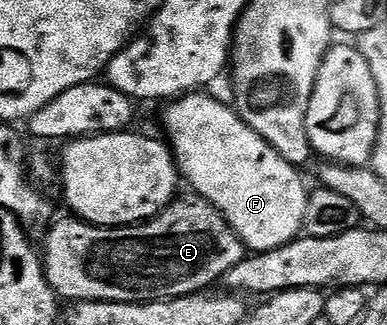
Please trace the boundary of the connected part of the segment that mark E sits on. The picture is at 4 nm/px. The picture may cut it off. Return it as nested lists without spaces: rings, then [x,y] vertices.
[[[197,194],[189,195],[179,195],[159,216],[125,228],[98,228],[77,218],[55,219],[44,237],[46,249],[40,252],[50,289],[63,301],[70,300],[66,302],[103,300],[147,304],[149,300],[192,296],[209,289],[206,287],[217,280],[219,283],[232,266],[246,259],[248,249],[232,226],[228,226],[228,222],[207,200]]]

